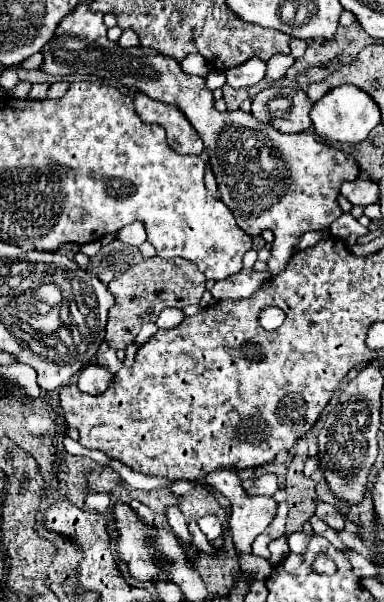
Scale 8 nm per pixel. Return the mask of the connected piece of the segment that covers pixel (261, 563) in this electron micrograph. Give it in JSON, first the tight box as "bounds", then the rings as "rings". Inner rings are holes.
{"bounds":[239,552,271,580],"rings":[[[253,552],[239,554],[239,566],[243,566],[243,570],[249,570],[255,580],[267,580],[271,574],[271,564],[267,562],[267,558],[255,556]]]}

